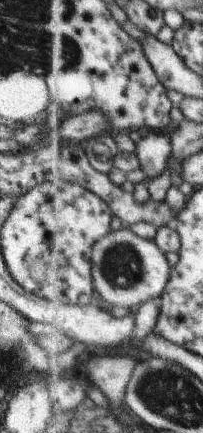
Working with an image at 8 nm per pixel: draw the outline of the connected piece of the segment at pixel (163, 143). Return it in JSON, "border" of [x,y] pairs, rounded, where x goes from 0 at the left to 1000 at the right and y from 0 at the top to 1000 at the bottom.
{"border":[[[729,303],[680,333],[670,356],[700,372],[700,388],[734,406],[729,413],[798,404],[852,358],[852,321],[798,303]]]}

